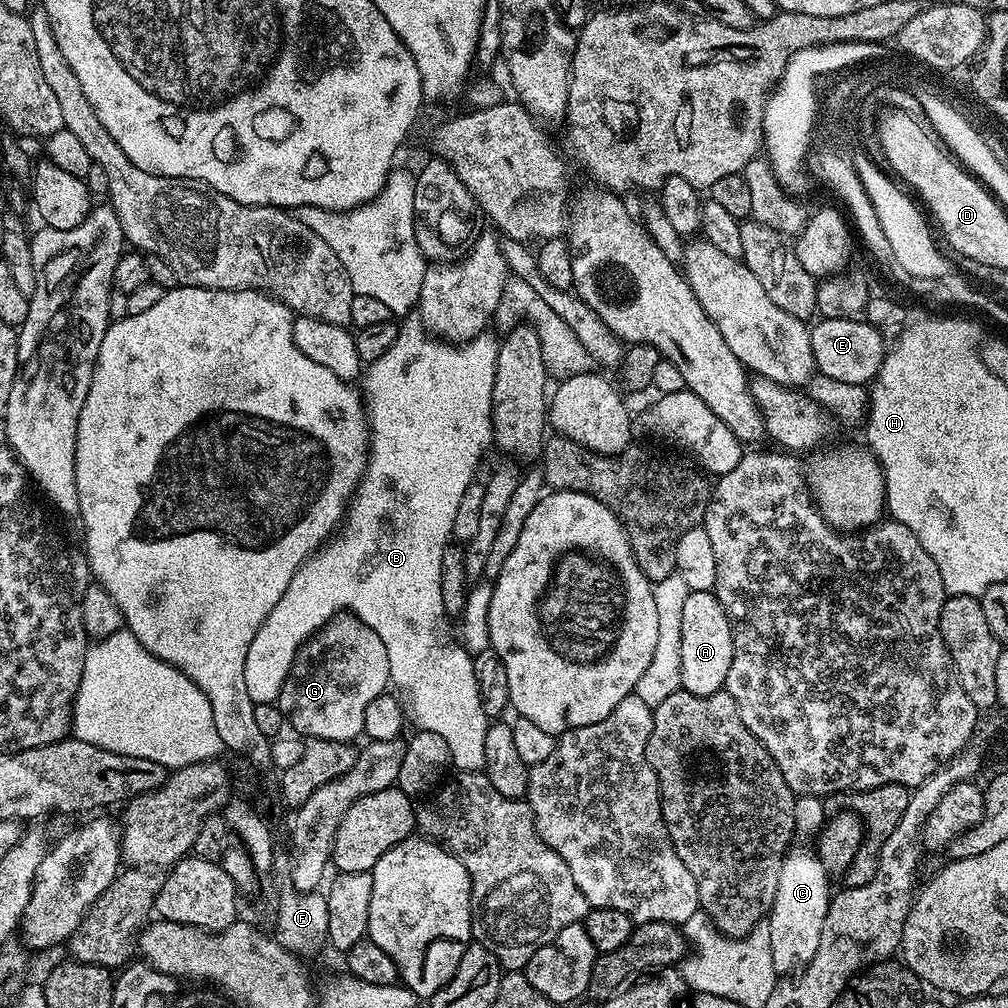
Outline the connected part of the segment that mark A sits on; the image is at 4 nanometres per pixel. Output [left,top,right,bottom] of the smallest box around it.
[682,591,734,696]

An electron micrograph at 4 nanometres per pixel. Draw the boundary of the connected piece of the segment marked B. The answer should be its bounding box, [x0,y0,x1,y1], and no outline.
[244,327,496,772]

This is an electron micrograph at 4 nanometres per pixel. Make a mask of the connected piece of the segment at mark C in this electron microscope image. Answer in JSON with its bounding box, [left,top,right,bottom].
[766,846,830,973]

